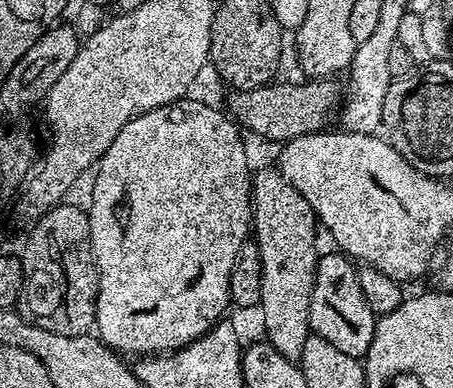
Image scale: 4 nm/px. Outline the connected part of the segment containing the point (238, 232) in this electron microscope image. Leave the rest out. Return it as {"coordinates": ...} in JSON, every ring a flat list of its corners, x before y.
{"coordinates":[[185,98,173,104,158,106,122,126,118,138,110,142,106,154,95,165,96,181,92,184,92,201,86,204,90,218,88,233,89,256,96,260,97,274,100,276,98,298,96,299,95,331,113,352,125,357,144,358,149,354,171,354,177,348,184,348,213,326,220,323,224,312,230,308,230,270,234,270,234,258,238,246,249,239,252,226,252,177,248,172,248,152,244,149,241,129,223,111,211,108,200,100]]}

